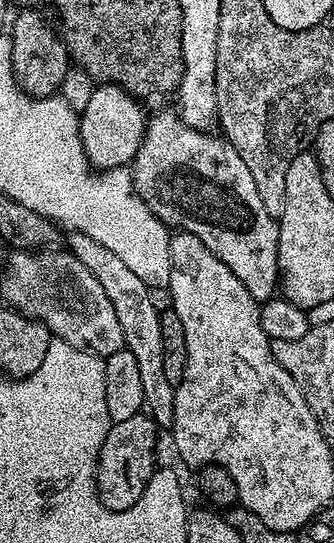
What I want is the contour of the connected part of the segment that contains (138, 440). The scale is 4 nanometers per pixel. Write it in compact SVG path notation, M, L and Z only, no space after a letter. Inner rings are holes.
M141 411L130 419L113 421L100 448L96 464L96 493L110 511L121 513L140 501L146 483L154 475L156 465L156 433L158 426L147 412Z

